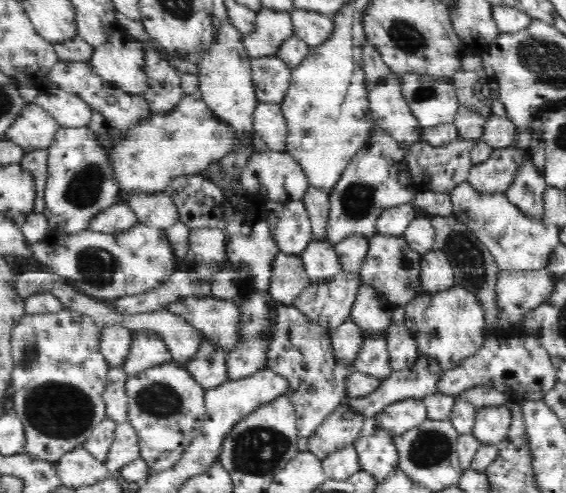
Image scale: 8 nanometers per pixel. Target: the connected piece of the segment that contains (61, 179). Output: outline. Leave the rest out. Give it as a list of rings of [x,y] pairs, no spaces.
[[[60,127],[55,143],[47,149],[49,152],[49,178],[45,188],[46,212],[52,219],[54,229],[67,235],[74,235],[89,230],[89,224],[99,212],[111,208],[111,205],[121,202],[121,183],[115,175],[113,159],[108,149],[99,143],[98,135],[87,127]]]

